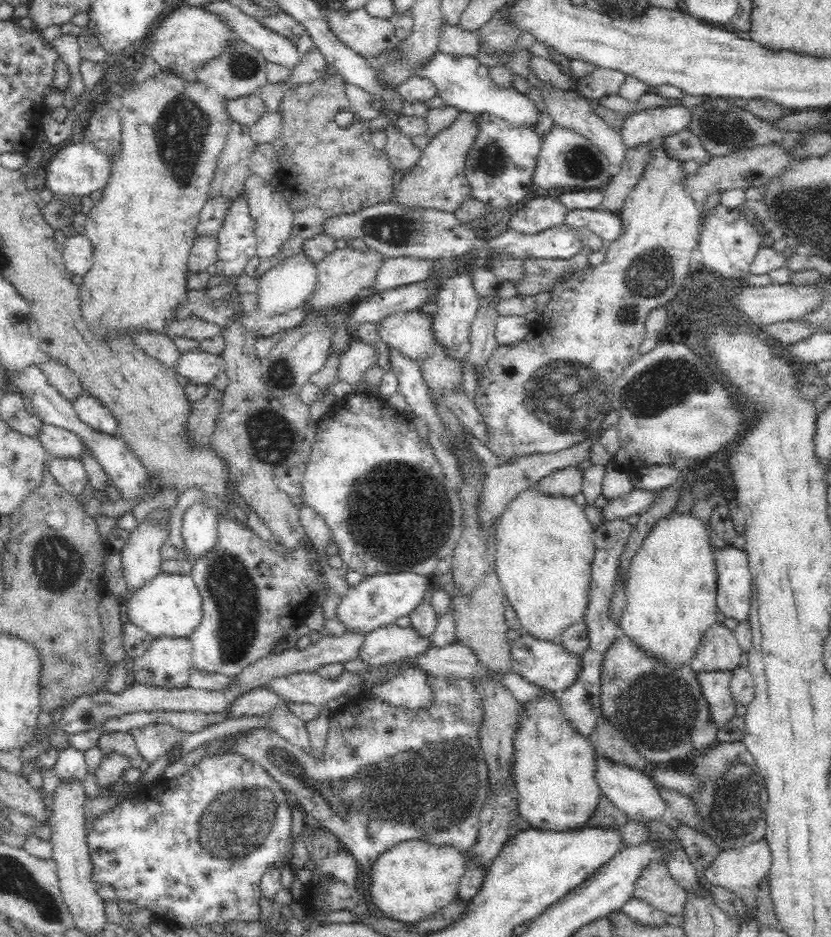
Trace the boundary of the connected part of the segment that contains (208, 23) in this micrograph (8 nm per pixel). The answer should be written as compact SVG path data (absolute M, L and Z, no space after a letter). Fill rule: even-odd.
M184 5L160 20L160 26L148 34L146 55L152 56L162 71L193 79L196 69L201 69L237 41L237 35L218 15L203 6Z

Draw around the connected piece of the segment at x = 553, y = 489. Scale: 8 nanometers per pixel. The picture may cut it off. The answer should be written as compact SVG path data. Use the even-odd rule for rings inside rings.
M566 467L555 470L550 474L540 478L532 489L546 496L560 495L563 497L573 497L581 492L583 484L583 475L578 467Z

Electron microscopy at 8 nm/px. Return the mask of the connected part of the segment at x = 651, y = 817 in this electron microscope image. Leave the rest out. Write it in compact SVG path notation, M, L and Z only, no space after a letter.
M597 756L596 766L595 777L601 794L606 796L615 808L625 812L627 819L645 825L650 824L650 822L660 822L662 819L667 819L667 821L670 819L666 801L660 797L660 791L644 771L599 756Z

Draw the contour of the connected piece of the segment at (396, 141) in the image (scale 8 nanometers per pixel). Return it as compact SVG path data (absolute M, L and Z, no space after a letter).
M396 122L386 124L382 130L386 135L386 144L382 152L400 172L404 173L418 162L422 151L414 145L412 137L400 132L395 124Z

